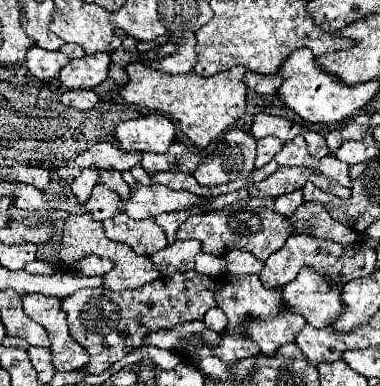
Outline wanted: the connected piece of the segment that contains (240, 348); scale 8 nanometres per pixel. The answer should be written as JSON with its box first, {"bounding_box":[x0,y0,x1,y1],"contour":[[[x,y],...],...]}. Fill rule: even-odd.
{"bounding_box":[216,329,260,361],"contour":[[[240,329],[238,335],[224,333],[222,345],[220,345],[220,349],[216,349],[216,353],[222,361],[238,361],[238,359],[260,353],[260,349],[256,349],[256,343],[248,341],[248,337],[244,337],[244,329]]]}

